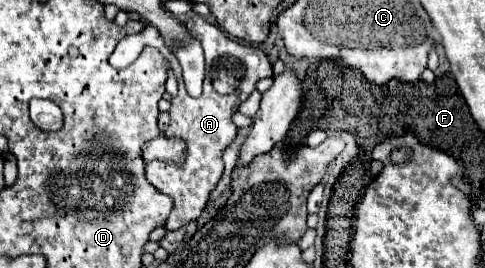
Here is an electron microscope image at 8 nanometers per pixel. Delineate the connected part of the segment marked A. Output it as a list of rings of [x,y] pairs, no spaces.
[[[200,17],[188,19],[186,27],[188,27],[188,31],[192,31],[192,35],[200,37],[202,47],[204,47],[204,57],[206,57],[204,91],[198,99],[192,99],[186,93],[184,83],[182,83],[180,65],[171,56],[172,51],[162,43],[158,29],[152,25],[146,25],[140,35],[130,35],[130,37],[122,39],[109,57],[109,63],[113,67],[122,69],[137,59],[144,45],[150,45],[150,47],[156,47],[164,57],[167,53],[168,61],[174,69],[174,75],[178,77],[178,95],[172,97],[172,101],[170,101],[170,127],[164,131],[164,135],[178,137],[186,143],[186,161],[182,165],[177,165],[155,160],[145,167],[146,179],[158,191],[170,195],[174,201],[172,213],[170,213],[168,221],[164,223],[164,227],[168,231],[176,231],[200,217],[200,213],[210,197],[210,191],[218,185],[218,181],[224,173],[222,151],[232,143],[232,139],[236,137],[236,131],[238,131],[230,117],[236,113],[238,103],[242,103],[256,89],[258,79],[272,77],[272,65],[260,47],[238,43],[238,41],[226,37],[216,25],[212,25]]]

